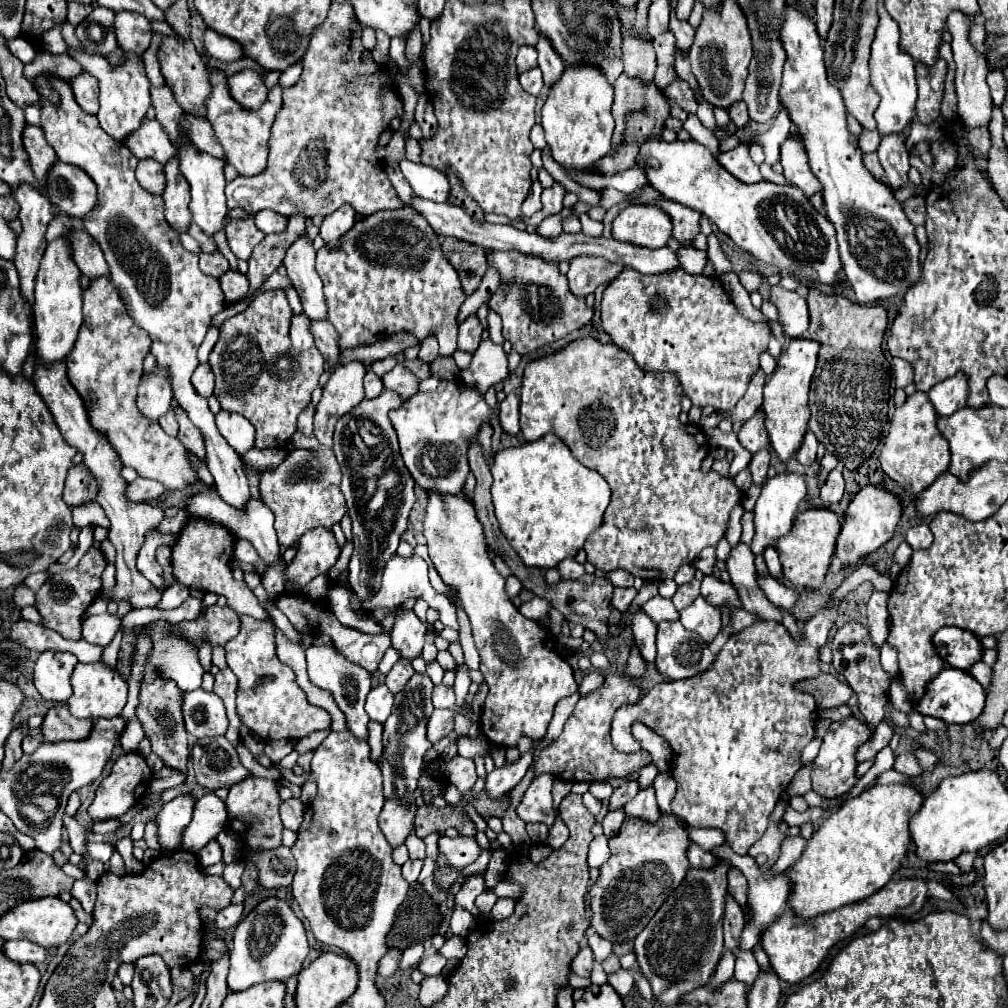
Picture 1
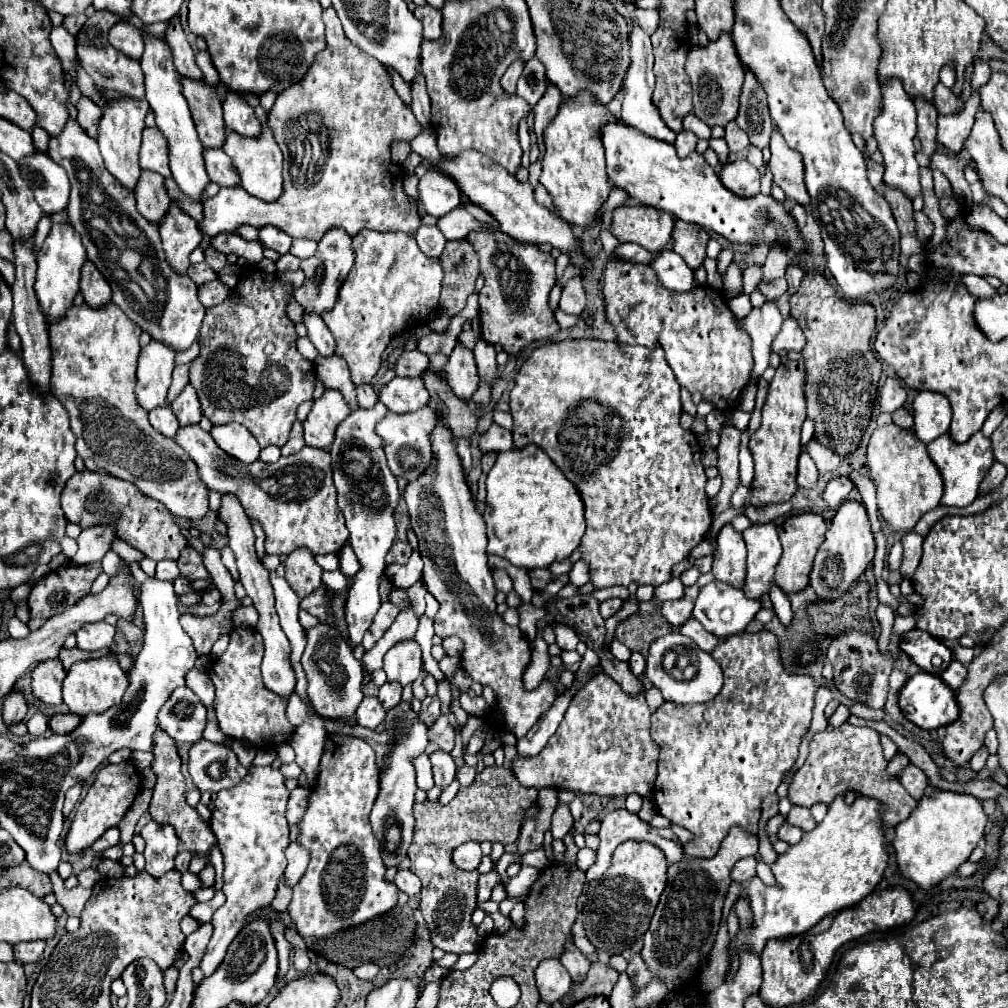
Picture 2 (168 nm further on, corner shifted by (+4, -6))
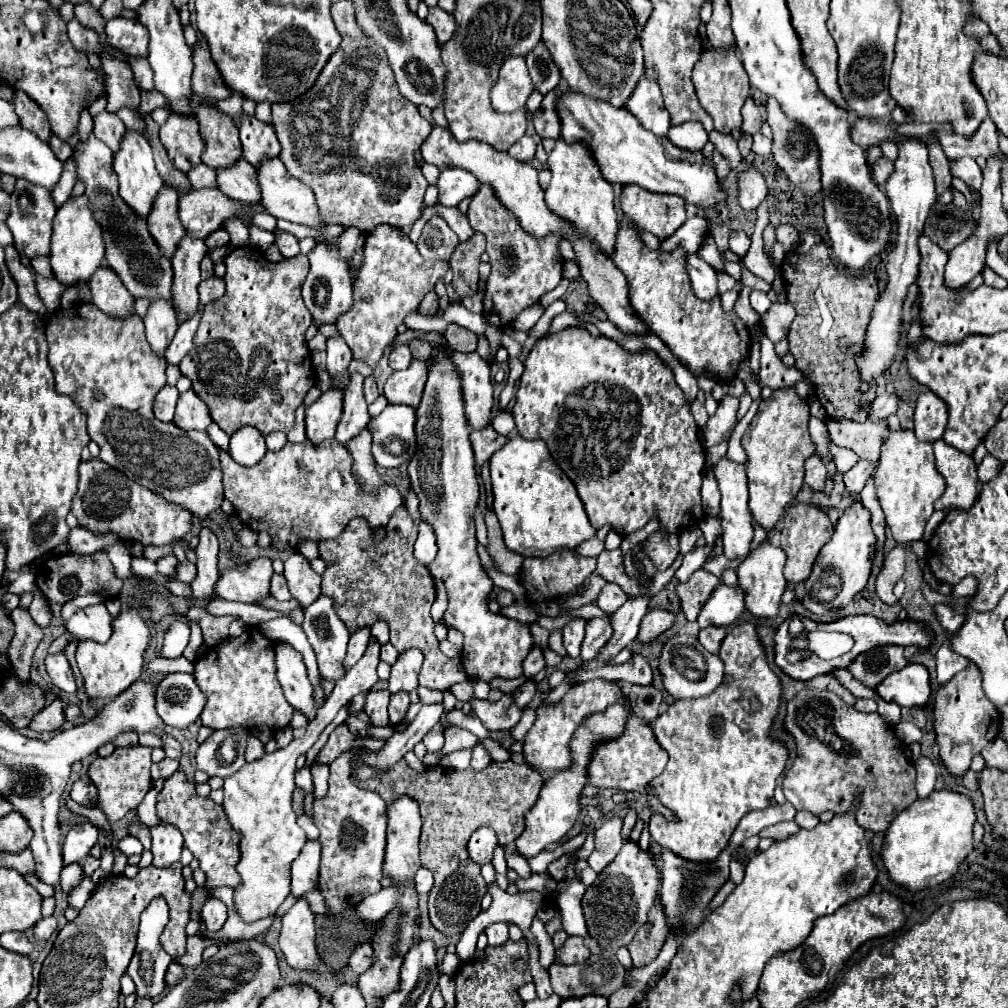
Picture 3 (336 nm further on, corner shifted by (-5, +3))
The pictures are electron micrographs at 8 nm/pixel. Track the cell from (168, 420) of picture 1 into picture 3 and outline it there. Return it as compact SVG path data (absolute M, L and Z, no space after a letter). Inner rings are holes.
M164 386L156 400L154 400L154 416L162 422L172 422L174 410L176 410L176 400L178 400L178 390L176 386Z

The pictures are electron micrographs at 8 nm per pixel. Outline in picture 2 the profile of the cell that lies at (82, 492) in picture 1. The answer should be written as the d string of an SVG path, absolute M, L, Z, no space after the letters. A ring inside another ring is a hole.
M103 471L75 473L63 489L61 509L65 511L67 521L83 529L115 521L115 537L139 549L145 557L153 561L177 561L179 553L187 547L187 539L175 523L175 517L159 501L139 493L139 489L135 489L135 485L131 485L129 481L121 481Z

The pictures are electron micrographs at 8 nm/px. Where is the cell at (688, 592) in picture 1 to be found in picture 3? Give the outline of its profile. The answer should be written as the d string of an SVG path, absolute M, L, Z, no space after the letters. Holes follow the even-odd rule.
M704 568L696 570L688 582L682 582L676 586L676 594L680 598L680 604L682 604L682 612L686 614L686 618L690 622L696 620L700 608L704 606L704 602L708 600L710 592L720 584L720 580L706 572Z

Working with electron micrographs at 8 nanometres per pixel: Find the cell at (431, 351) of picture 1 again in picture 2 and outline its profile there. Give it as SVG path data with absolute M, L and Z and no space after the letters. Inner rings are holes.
M417 349L413 351L403 351L403 355L399 357L397 365L395 365L395 373L399 377L419 377L421 371L427 367L429 357Z

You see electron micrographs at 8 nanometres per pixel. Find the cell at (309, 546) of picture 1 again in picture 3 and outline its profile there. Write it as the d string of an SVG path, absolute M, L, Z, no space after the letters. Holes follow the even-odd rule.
M294 552L284 562L284 576L288 580L288 588L290 588L292 598L300 600L302 606L310 606L320 596L322 576L312 570L310 560L304 554Z

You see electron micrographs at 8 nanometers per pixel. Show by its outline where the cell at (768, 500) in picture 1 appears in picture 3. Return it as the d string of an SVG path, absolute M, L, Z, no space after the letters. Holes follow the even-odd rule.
M764 540L756 550L750 552L750 556L736 568L738 582L748 592L748 612L752 612L758 618L776 618L780 596L786 590L786 578L782 576L784 564L786 564L786 552L780 546L772 546L768 540Z

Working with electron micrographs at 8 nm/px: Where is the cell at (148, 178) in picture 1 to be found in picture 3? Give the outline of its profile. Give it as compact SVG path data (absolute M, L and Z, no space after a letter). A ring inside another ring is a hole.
M162 186L158 192L158 198L154 200L154 206L148 214L148 226L154 240L158 240L160 248L164 248L164 254L172 258L178 242L184 236L184 226L178 218L178 194L170 186Z

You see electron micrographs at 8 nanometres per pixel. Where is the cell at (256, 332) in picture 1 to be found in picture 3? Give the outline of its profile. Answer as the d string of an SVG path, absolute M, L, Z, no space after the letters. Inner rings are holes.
M246 246L230 250L224 264L228 270L224 276L226 294L204 306L202 320L194 336L194 348L182 358L180 370L192 380L192 390L208 404L212 420L226 434L232 434L244 424L258 428L264 436L274 430L290 432L298 406L316 382L310 350L304 342L304 332L312 322L312 314L304 308L300 296L300 286L308 274L308 258L298 254L288 260L270 262L260 250ZM274 394L282 394L280 402L274 402Z

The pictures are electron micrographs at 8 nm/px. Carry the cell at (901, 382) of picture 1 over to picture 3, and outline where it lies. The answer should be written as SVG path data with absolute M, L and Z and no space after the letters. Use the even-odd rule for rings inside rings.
M878 392L878 396L872 402L870 414L876 416L876 418L888 418L890 414L896 414L900 402L902 402L902 396L898 392L892 392L892 394Z

